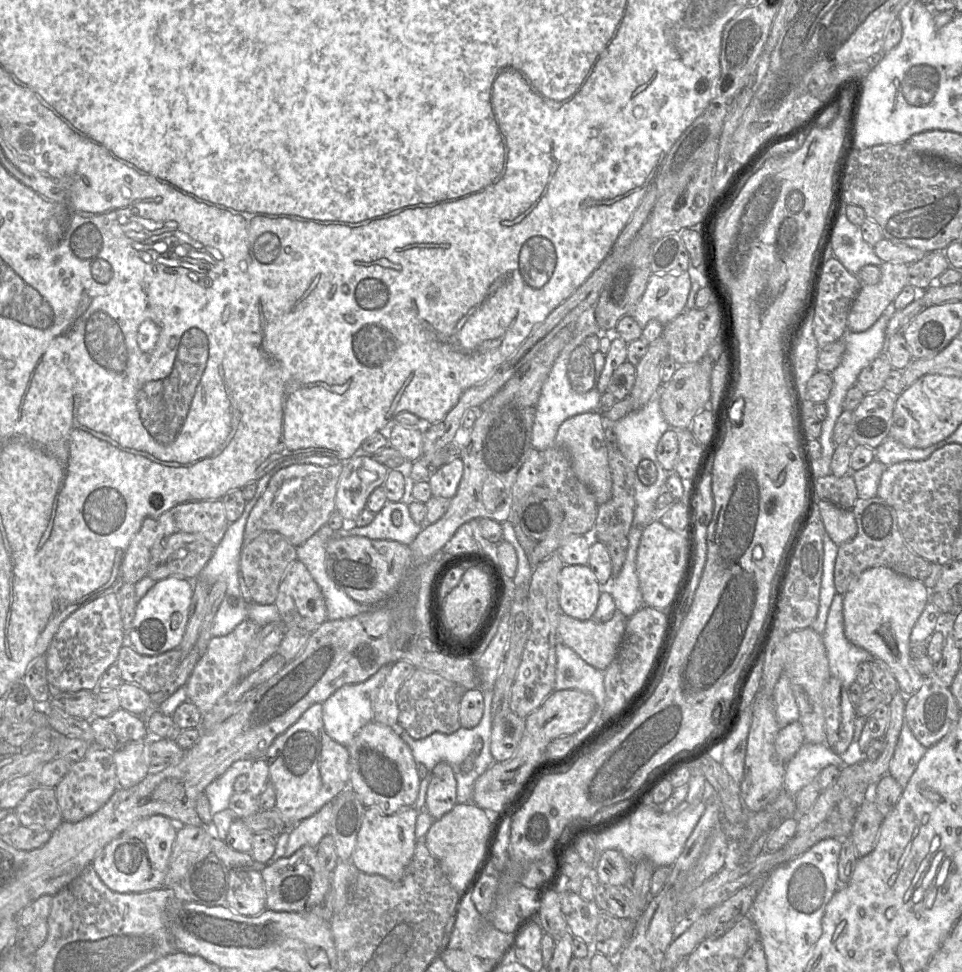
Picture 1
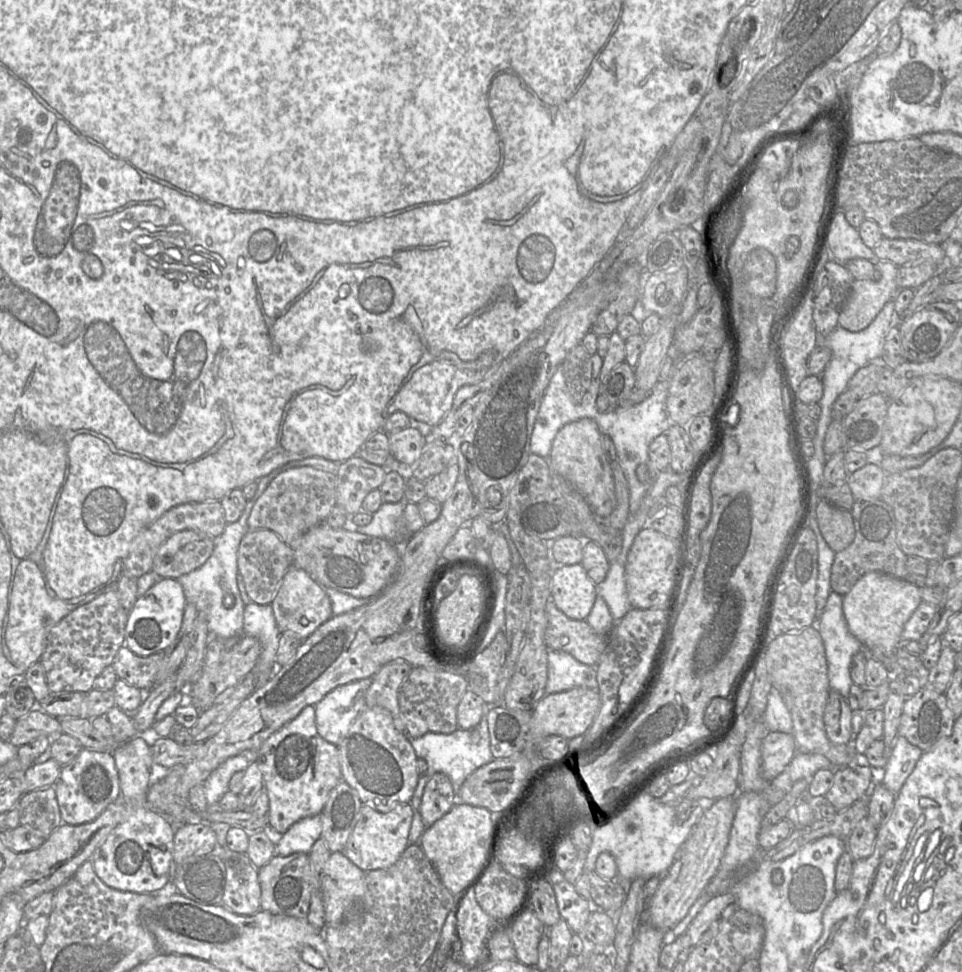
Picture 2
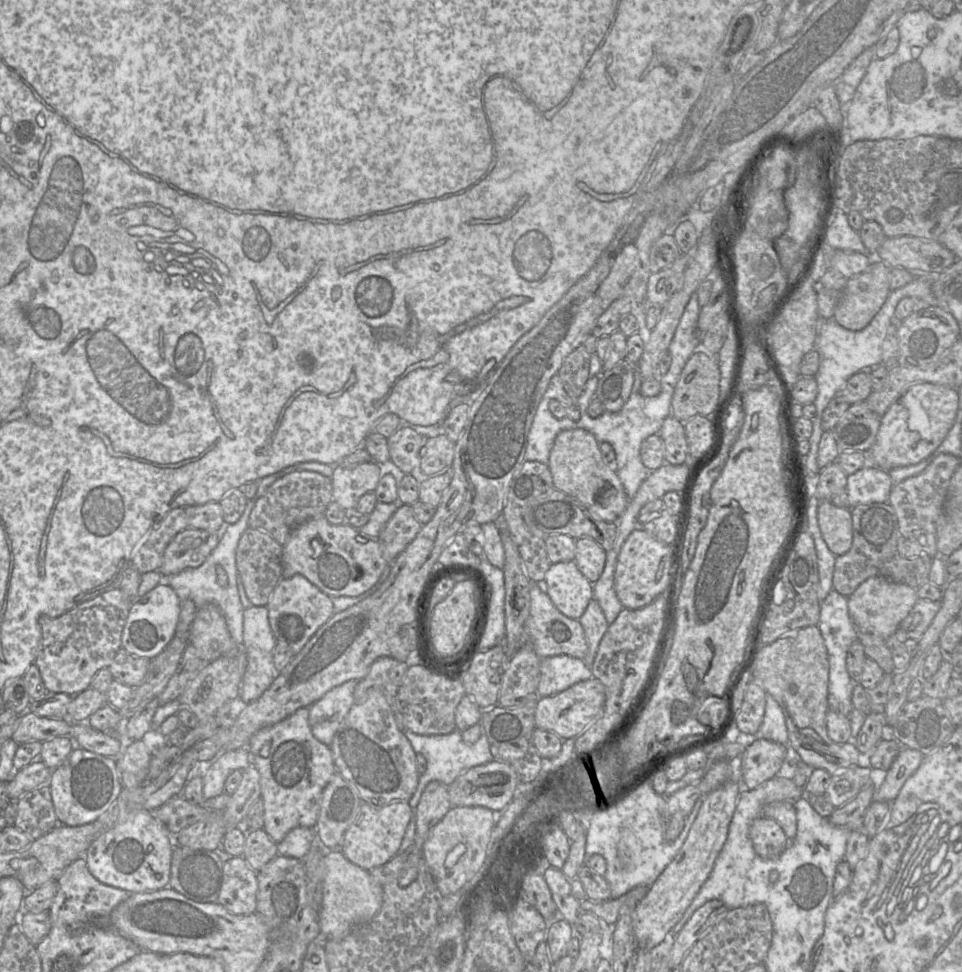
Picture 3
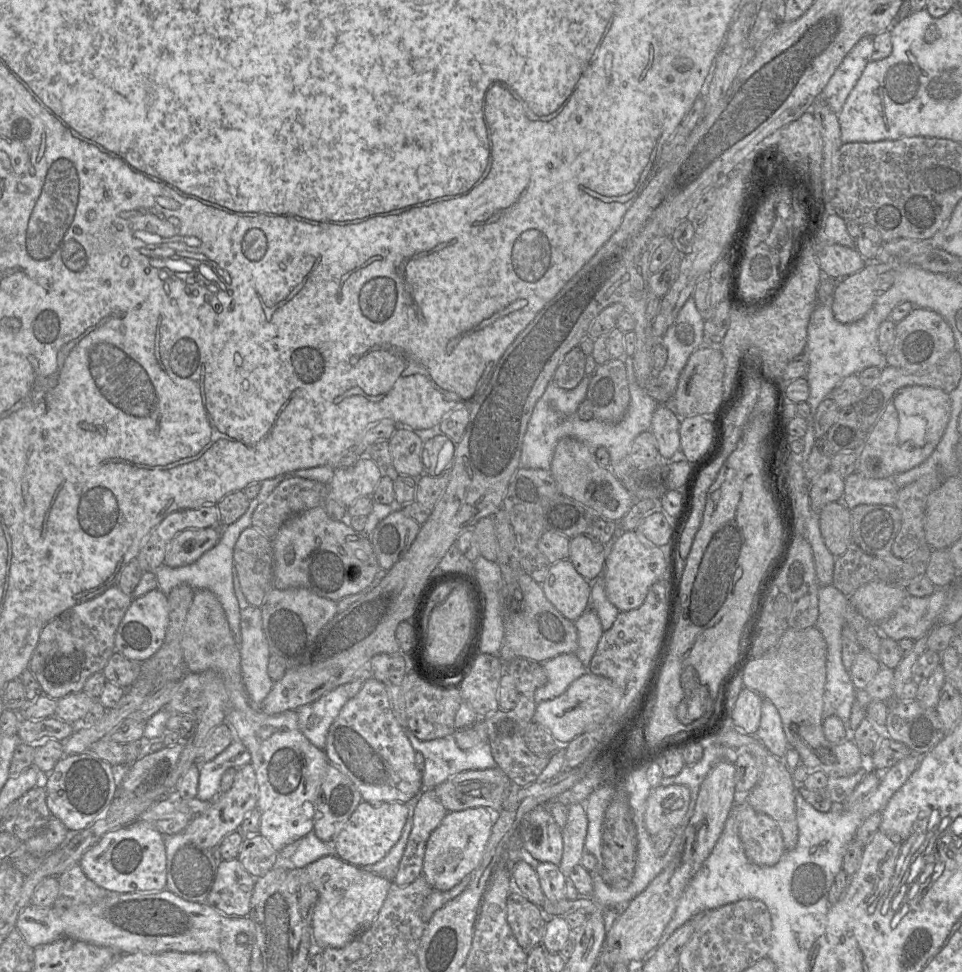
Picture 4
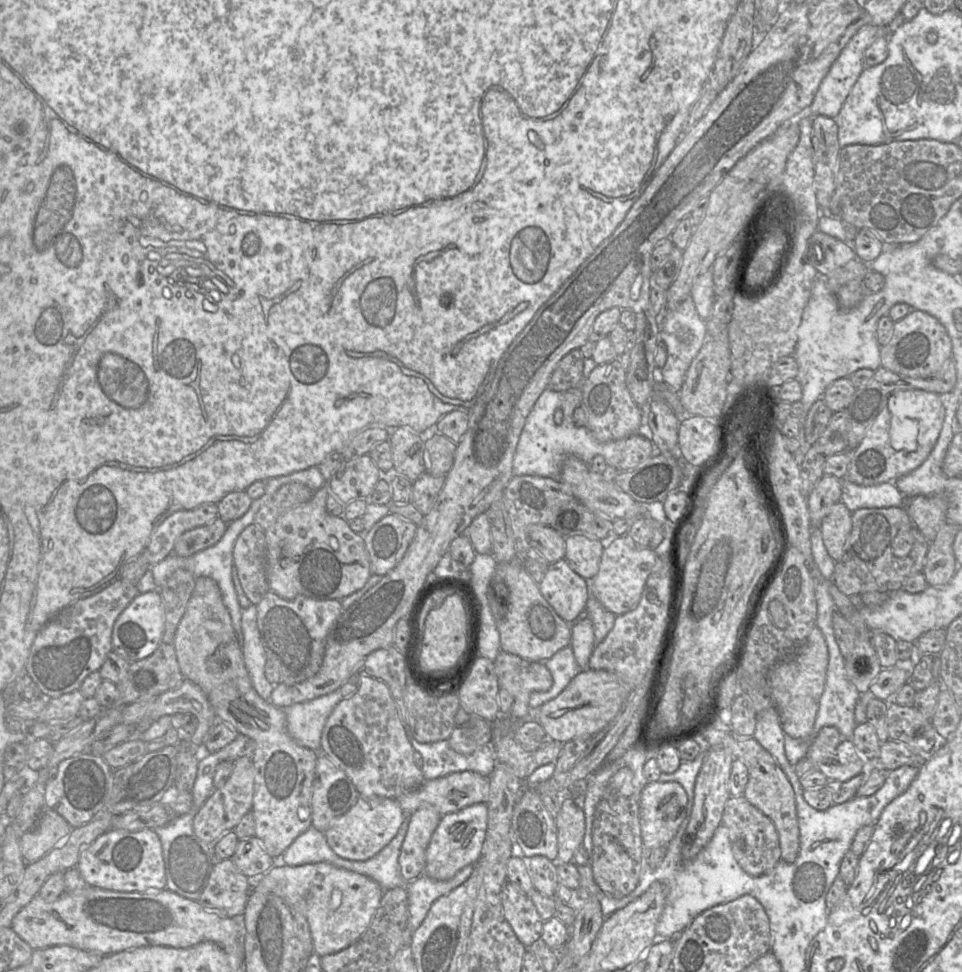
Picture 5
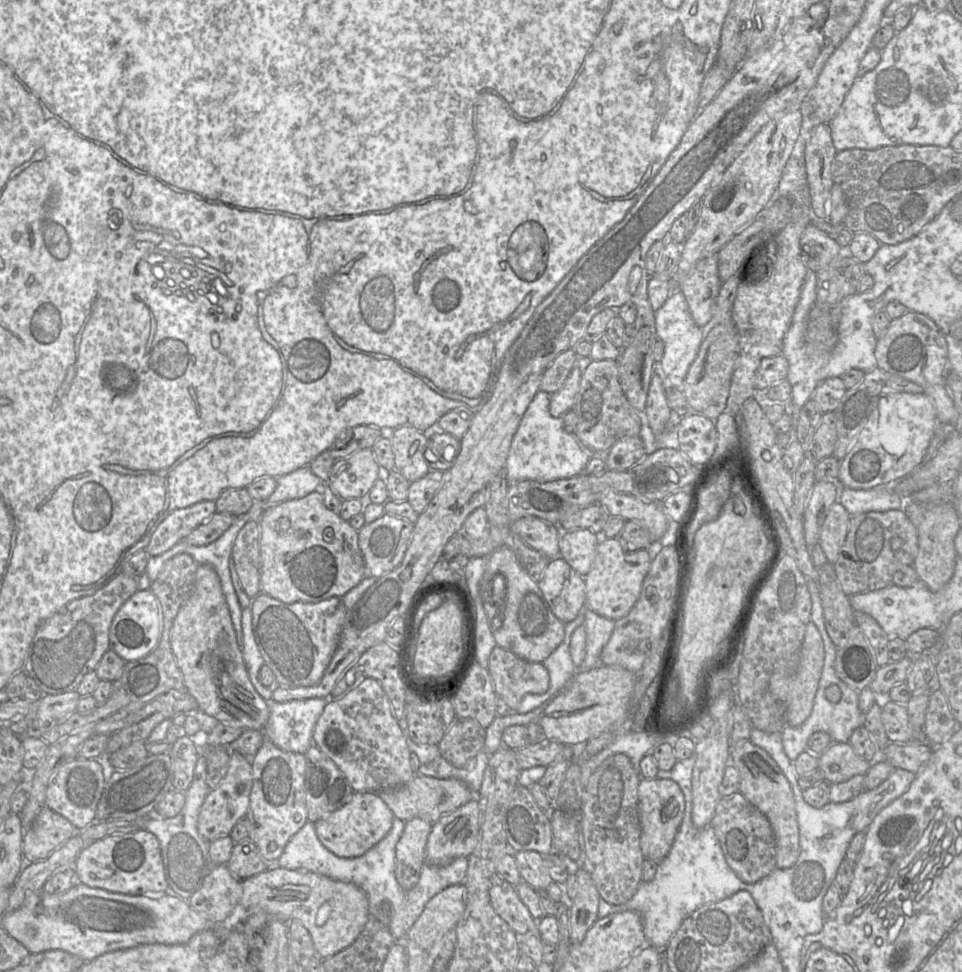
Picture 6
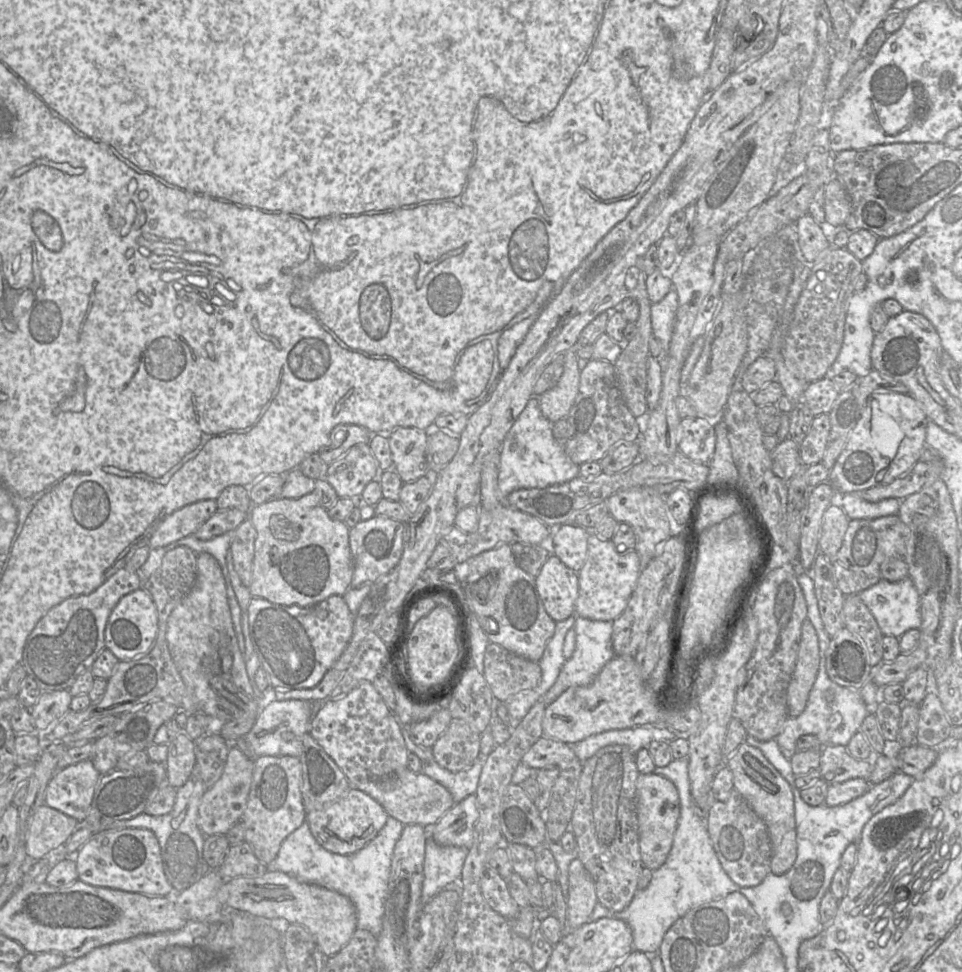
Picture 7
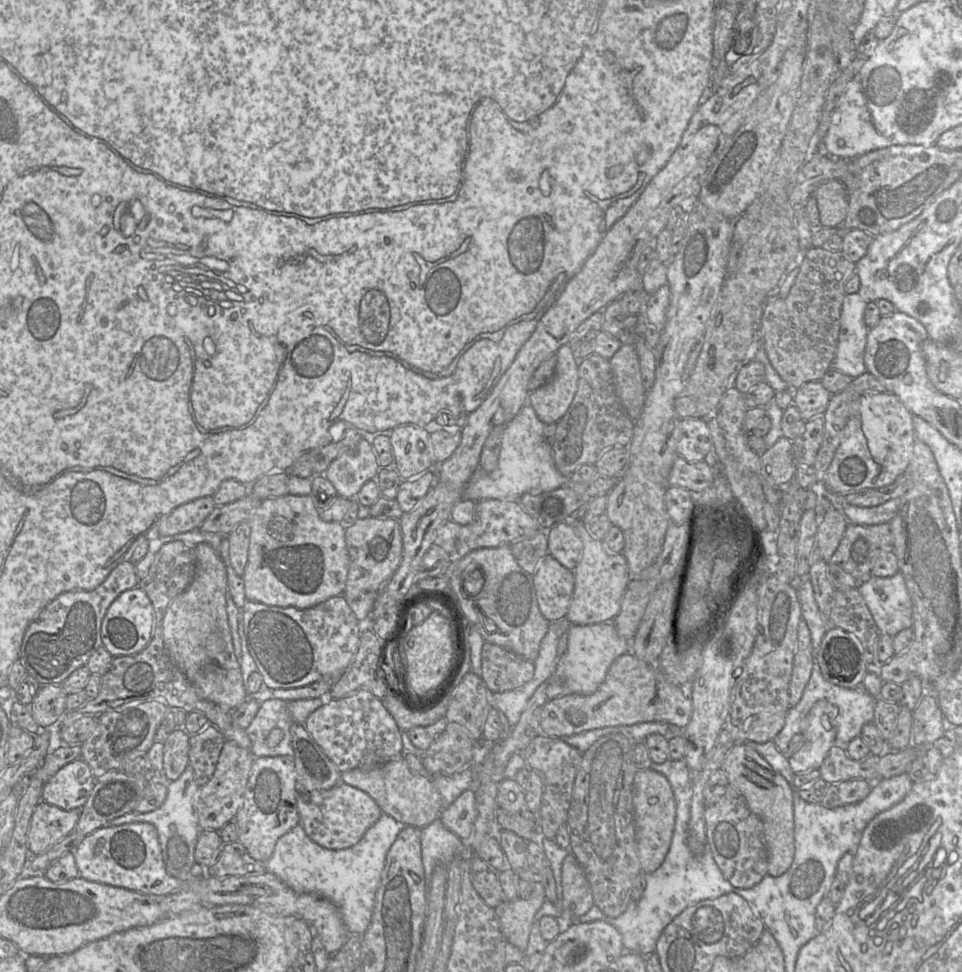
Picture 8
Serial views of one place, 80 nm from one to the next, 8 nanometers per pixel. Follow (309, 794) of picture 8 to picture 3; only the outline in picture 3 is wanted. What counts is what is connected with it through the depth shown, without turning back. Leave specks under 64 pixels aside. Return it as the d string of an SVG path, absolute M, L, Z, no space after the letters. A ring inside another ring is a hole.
M395 801L384 806L361 802L354 821L344 834L340 850L351 863L365 870L382 866L398 853L410 819L411 807L406 801Z

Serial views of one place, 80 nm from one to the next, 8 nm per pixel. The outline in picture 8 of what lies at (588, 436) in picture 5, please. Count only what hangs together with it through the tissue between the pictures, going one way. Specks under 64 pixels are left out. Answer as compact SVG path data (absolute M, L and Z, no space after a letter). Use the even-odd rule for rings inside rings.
M525 404L501 433L498 466L487 473L478 465L463 490L462 499L475 503L487 499L518 501L526 493L539 494L565 486L570 476L565 476L557 470L552 446L543 438L545 426L533 407Z

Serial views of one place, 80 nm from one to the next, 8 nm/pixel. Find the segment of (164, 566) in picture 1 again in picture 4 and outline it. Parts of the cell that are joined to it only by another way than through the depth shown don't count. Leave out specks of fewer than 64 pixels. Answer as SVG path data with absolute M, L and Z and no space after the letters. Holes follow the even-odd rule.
M220 526L181 531L167 545L163 564L168 567L181 567L194 563L215 546L220 535Z

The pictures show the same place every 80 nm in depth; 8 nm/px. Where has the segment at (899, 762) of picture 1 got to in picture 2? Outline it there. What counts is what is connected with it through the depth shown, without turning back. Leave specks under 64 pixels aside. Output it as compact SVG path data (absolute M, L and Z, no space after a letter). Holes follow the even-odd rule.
M897 736L885 768L882 771L881 784L894 790L897 795L906 780L914 771L923 751L911 744L905 737Z

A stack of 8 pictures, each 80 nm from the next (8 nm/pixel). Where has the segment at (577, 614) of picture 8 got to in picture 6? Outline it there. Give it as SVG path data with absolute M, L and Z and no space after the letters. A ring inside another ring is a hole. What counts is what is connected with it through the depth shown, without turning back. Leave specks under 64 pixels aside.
M601 538L590 571L583 576L586 585L585 606L597 614L618 620L624 617L639 598L643 580L650 568L653 551L624 551L616 538Z

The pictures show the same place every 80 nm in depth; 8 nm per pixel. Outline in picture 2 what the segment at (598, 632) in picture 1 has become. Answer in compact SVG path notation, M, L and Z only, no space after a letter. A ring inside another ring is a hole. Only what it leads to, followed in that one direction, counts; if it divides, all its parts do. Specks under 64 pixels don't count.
M550 599L546 605L545 644L549 650L571 654L581 663L596 666L607 643L608 635L600 635L586 620L567 617Z

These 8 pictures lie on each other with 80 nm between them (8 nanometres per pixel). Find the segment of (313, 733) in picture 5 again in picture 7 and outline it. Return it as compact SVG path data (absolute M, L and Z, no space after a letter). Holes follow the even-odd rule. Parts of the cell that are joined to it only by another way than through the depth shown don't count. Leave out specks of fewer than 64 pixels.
M291 699L291 700L283 700L278 701L275 700L269 703L260 713L258 714L254 726L255 729L261 727L261 732L270 732L272 729L278 728L278 725L285 725L287 726L289 732L294 734L296 737L301 735L301 745L302 748L302 737L305 733L309 732L310 730L310 721L314 715L313 711L313 702L302 700L302 699Z

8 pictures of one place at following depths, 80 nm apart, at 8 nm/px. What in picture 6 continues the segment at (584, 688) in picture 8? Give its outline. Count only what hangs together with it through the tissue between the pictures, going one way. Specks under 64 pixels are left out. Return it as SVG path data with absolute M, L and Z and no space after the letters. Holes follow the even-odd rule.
M588 607L583 609L586 629L586 655L577 671L587 671L600 664L600 654L609 641L615 620L603 617Z

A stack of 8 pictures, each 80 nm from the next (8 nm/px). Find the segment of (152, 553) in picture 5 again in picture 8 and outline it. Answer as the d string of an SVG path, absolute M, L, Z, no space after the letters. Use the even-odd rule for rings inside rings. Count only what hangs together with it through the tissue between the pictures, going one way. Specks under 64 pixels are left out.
M210 496L182 504L159 522L156 533L158 536L173 536L199 530L215 506L214 500Z

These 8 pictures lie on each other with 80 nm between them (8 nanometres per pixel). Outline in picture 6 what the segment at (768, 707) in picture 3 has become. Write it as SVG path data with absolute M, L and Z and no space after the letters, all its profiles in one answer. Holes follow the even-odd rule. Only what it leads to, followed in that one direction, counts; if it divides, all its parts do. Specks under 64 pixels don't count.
M752 728L749 740L764 749L774 759L789 781L793 795L802 795L803 790L799 787L798 776L794 771L794 764L784 751L781 734L779 732L769 733Z

